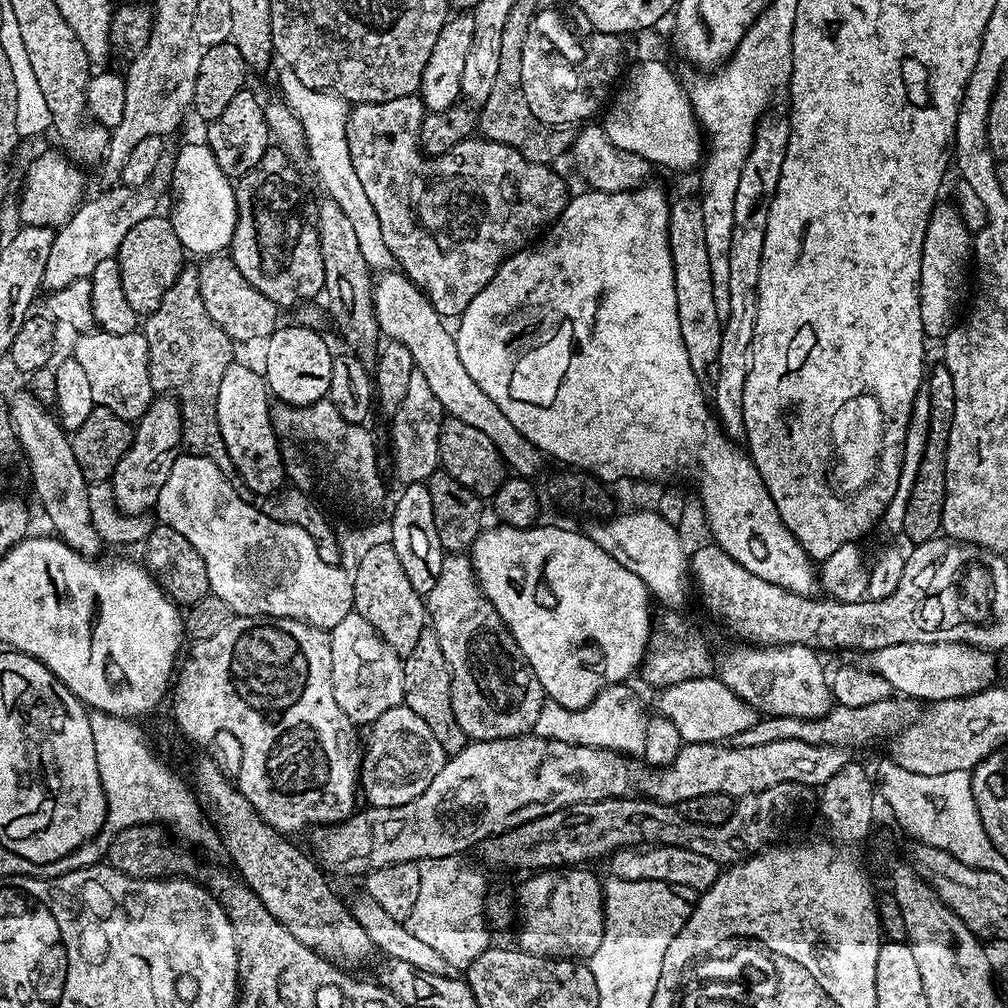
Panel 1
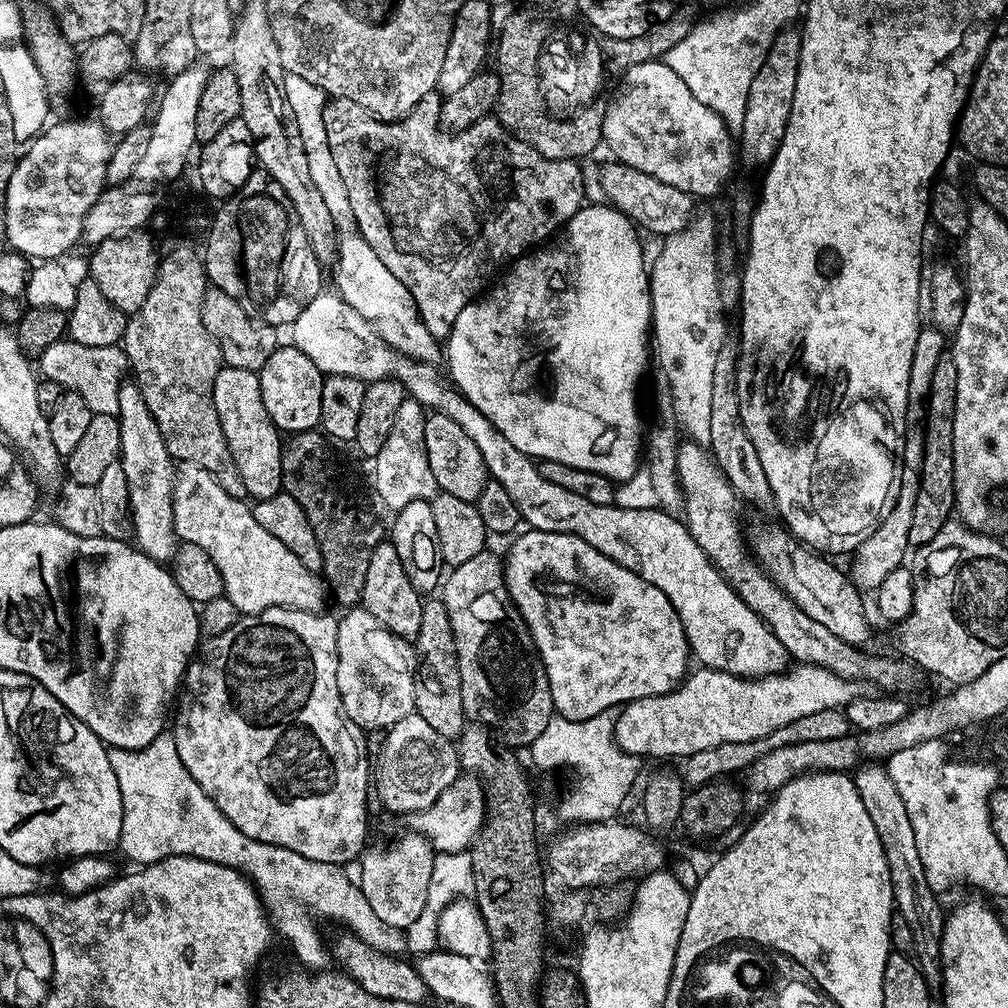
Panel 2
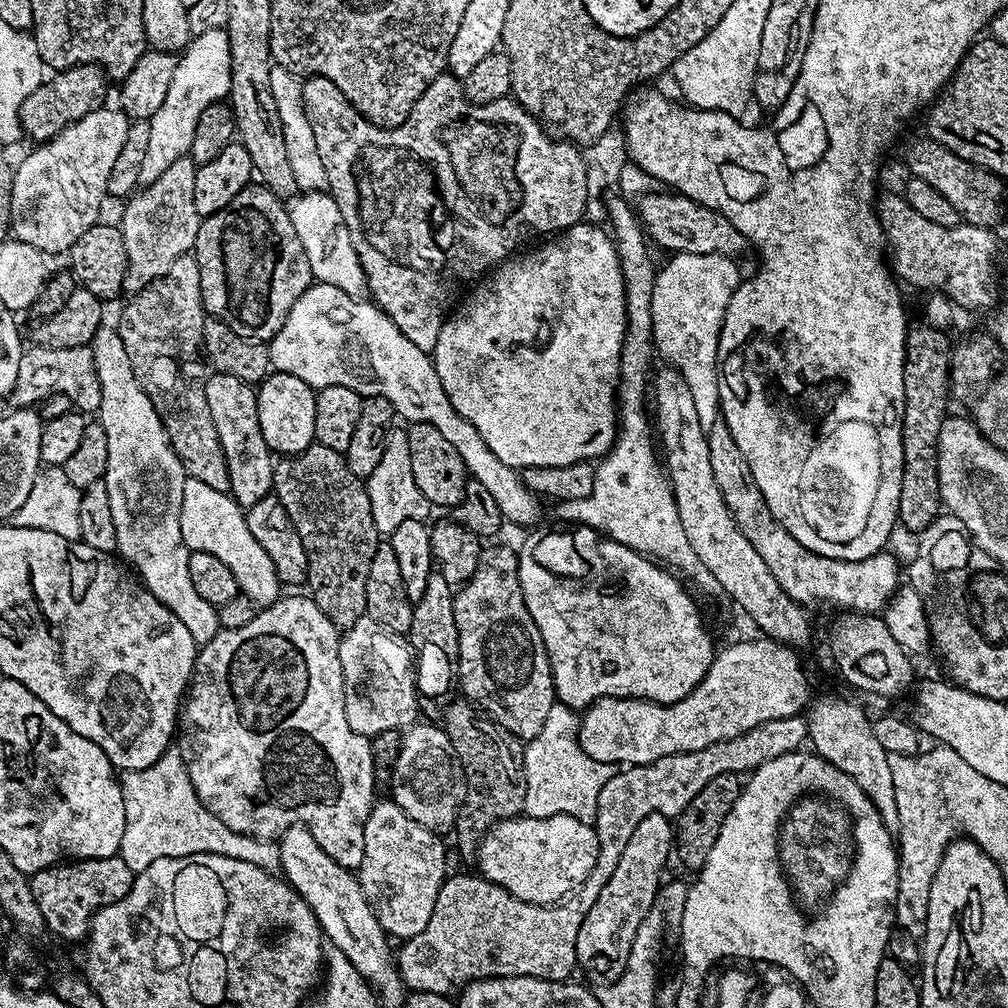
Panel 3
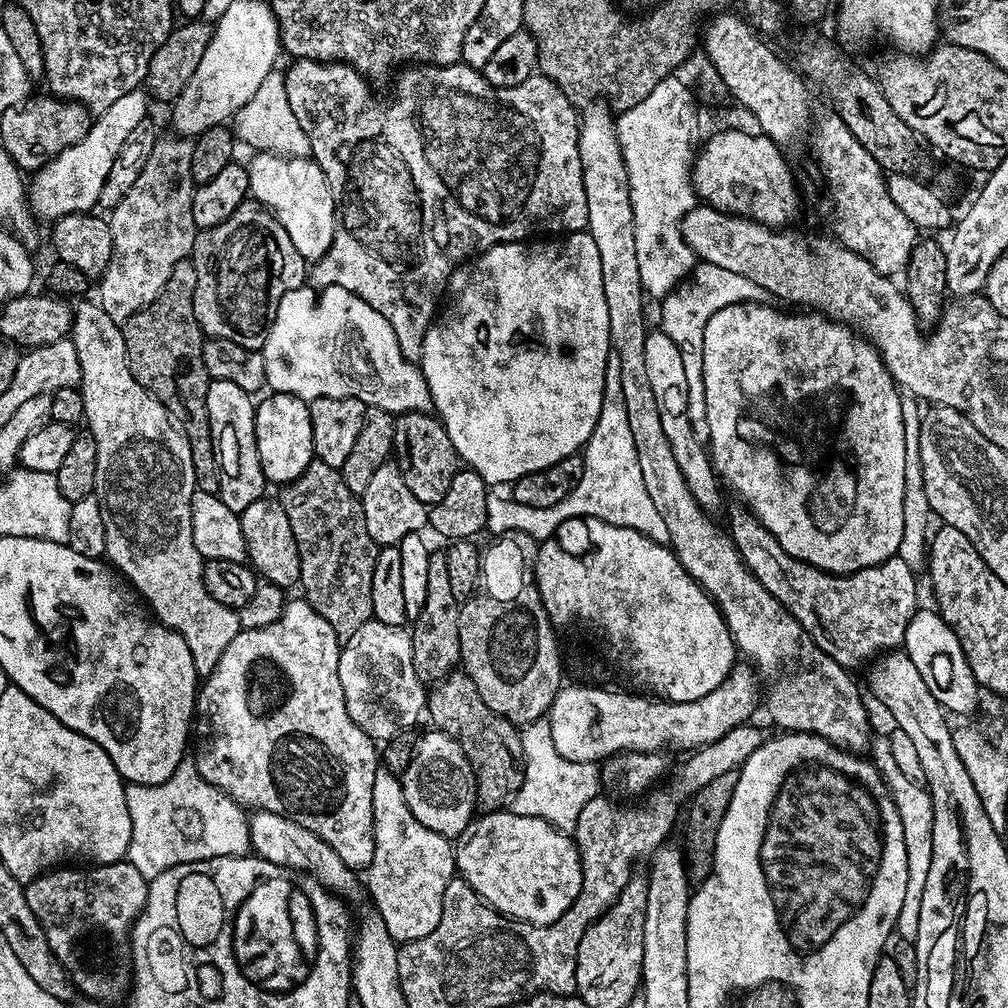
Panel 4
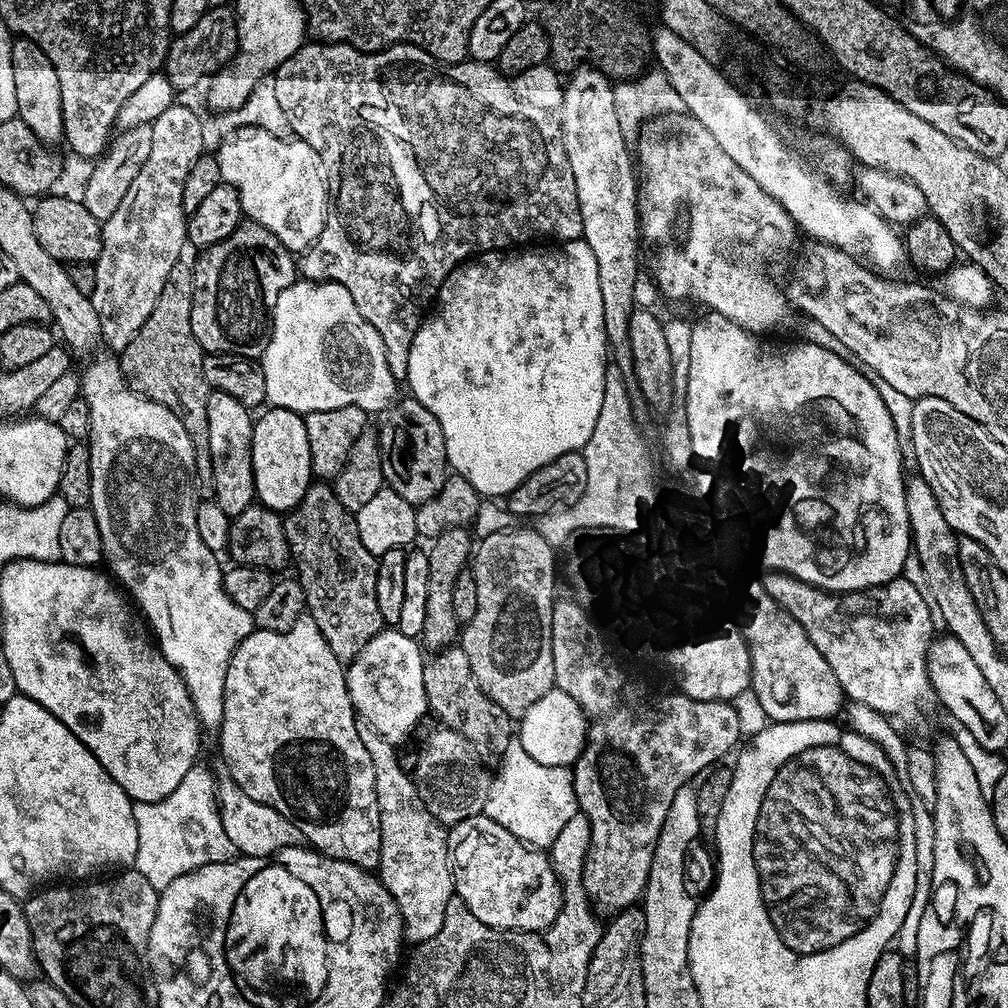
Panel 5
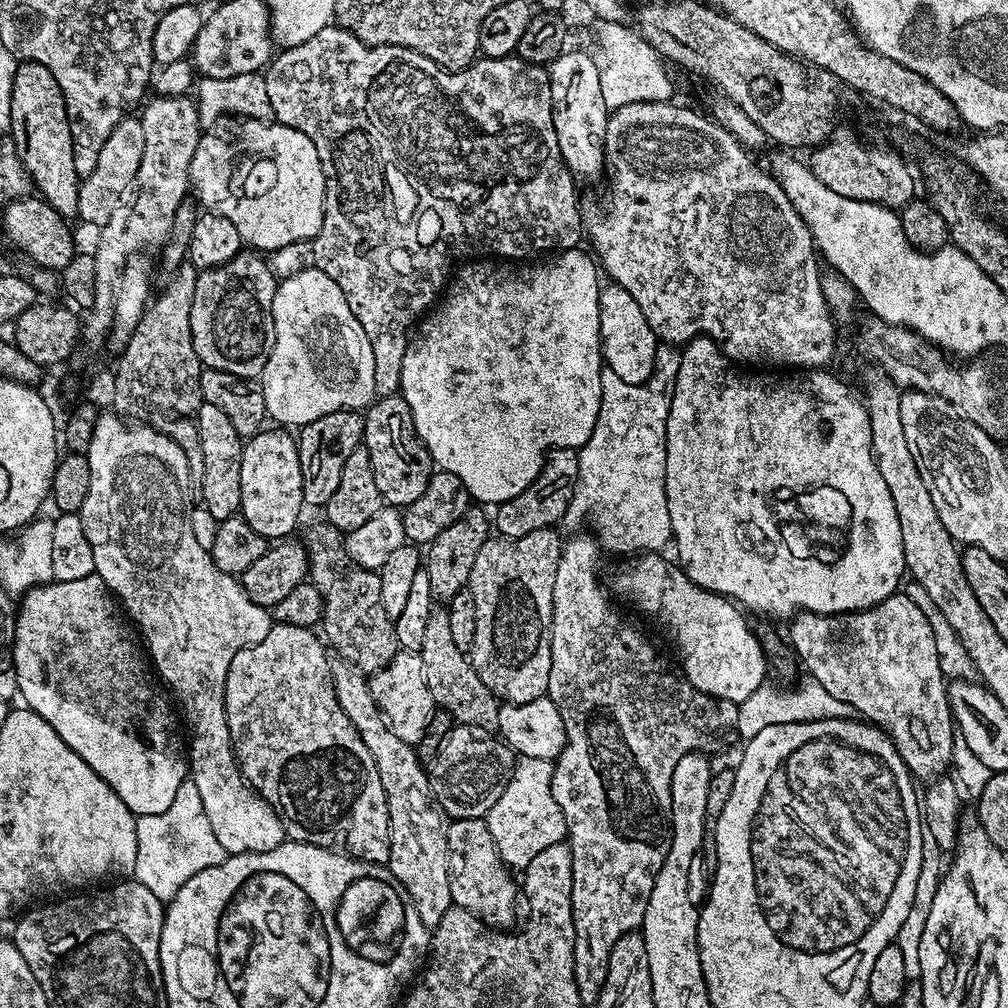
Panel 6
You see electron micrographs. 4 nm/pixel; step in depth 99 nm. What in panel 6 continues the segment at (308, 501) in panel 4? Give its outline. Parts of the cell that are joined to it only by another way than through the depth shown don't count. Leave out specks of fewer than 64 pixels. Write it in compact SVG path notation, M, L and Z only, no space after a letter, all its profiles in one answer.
M316 524L302 537L308 552L307 579L322 596L324 614L322 636L339 659L352 664L359 672L371 674L382 670L396 656L396 626L382 607L382 582L379 571L358 566L344 549L344 536L333 524Z

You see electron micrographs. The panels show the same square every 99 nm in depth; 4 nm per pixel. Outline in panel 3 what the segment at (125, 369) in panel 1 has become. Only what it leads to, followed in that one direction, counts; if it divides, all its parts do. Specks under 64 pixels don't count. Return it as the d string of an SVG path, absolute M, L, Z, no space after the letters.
M29 347L22 354L18 366L16 386L10 393L10 399L16 406L32 406L37 403L39 394L61 392L70 398L73 405L85 414L95 413L100 407L100 383L96 373L96 364L92 360L91 347L82 348L41 348Z

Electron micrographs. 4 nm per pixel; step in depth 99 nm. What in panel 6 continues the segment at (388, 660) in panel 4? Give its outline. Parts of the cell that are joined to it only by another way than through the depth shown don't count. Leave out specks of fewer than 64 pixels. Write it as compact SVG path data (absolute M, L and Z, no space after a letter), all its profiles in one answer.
M397 651L390 663L382 670L367 677L368 689L374 702L380 707L384 719L392 725L394 734L402 742L419 745L420 739L428 732L428 723L434 711L430 686L426 686L426 674L422 670L422 658L415 652Z

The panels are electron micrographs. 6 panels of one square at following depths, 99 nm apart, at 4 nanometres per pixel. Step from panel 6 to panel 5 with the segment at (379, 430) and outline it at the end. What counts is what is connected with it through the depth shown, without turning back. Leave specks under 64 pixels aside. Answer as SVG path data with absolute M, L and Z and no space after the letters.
M414 398L397 399L389 408L384 409L384 432L380 436L382 450L382 474L387 487L392 488L406 502L414 506L425 504L448 481L450 469L446 458L446 438L438 418Z

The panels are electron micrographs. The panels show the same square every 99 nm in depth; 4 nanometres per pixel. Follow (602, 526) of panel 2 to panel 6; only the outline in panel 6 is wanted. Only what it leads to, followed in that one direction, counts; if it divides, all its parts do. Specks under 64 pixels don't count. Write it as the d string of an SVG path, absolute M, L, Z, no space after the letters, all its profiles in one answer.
M302 268L300 272L281 279L277 283L276 293L272 299L272 349L268 352L268 361L264 363L264 370L258 377L258 387L264 391L264 401L266 402L268 416L271 419L276 419L273 421L280 426L292 426L288 424L303 426L314 422L314 418L322 418L322 414L334 414L343 408L364 410L367 409L373 400L377 399L374 384L374 353L371 350L370 341L366 338L366 333L361 323L358 322L358 318L350 310L350 306L346 302L346 294L342 294L338 282L331 280L322 270L318 270L317 268Z

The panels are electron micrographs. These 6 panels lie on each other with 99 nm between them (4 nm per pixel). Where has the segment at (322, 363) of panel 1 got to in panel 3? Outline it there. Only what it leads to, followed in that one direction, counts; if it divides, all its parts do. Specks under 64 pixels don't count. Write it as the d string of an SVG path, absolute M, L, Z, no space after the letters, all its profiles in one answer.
M273 371L271 374L264 377L258 385L256 393L256 405L258 406L258 426L262 426L262 438L266 438L269 448L276 454L295 454L306 450L312 445L316 439L314 434L314 410L316 409L316 392L302 378L294 378L294 374L286 374L285 372Z

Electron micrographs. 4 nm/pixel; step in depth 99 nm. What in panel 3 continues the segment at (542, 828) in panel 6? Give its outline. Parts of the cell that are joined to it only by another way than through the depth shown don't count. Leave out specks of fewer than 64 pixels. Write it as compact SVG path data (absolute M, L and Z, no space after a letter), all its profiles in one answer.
M559 702L552 705L550 714L537 736L527 741L524 749L526 770L526 802L524 812L534 818L547 816L579 816L588 818L596 811L602 786L614 771L611 764L599 764L580 748L578 729L581 717Z

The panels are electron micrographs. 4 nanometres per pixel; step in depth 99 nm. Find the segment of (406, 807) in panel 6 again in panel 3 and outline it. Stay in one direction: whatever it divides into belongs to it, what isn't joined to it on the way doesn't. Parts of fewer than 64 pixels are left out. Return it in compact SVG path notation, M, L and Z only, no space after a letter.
M391 798L377 799L364 827L364 857L358 879L382 930L403 942L426 930L438 890L444 885L444 844L439 835L410 818Z

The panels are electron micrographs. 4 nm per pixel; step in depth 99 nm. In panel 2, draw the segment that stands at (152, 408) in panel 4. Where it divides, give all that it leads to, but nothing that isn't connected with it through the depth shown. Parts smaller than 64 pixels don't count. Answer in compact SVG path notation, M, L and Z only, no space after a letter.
M121 383L118 394L120 407L119 467L128 479L128 506L132 509L132 527L135 547L151 560L171 561L176 552L178 537L172 526L172 481L174 461L168 455L162 434L135 383Z

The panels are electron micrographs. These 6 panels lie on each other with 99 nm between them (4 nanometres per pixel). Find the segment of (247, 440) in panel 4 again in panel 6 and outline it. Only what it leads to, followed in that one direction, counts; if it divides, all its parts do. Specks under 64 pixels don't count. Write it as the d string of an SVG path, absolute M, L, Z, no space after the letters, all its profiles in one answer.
M201 403L200 409L194 413L196 420L195 439L200 441L202 450L202 478L198 481L202 507L210 510L217 522L237 515L240 511L240 490L242 488L242 454L245 441L234 430L230 418L218 406Z

